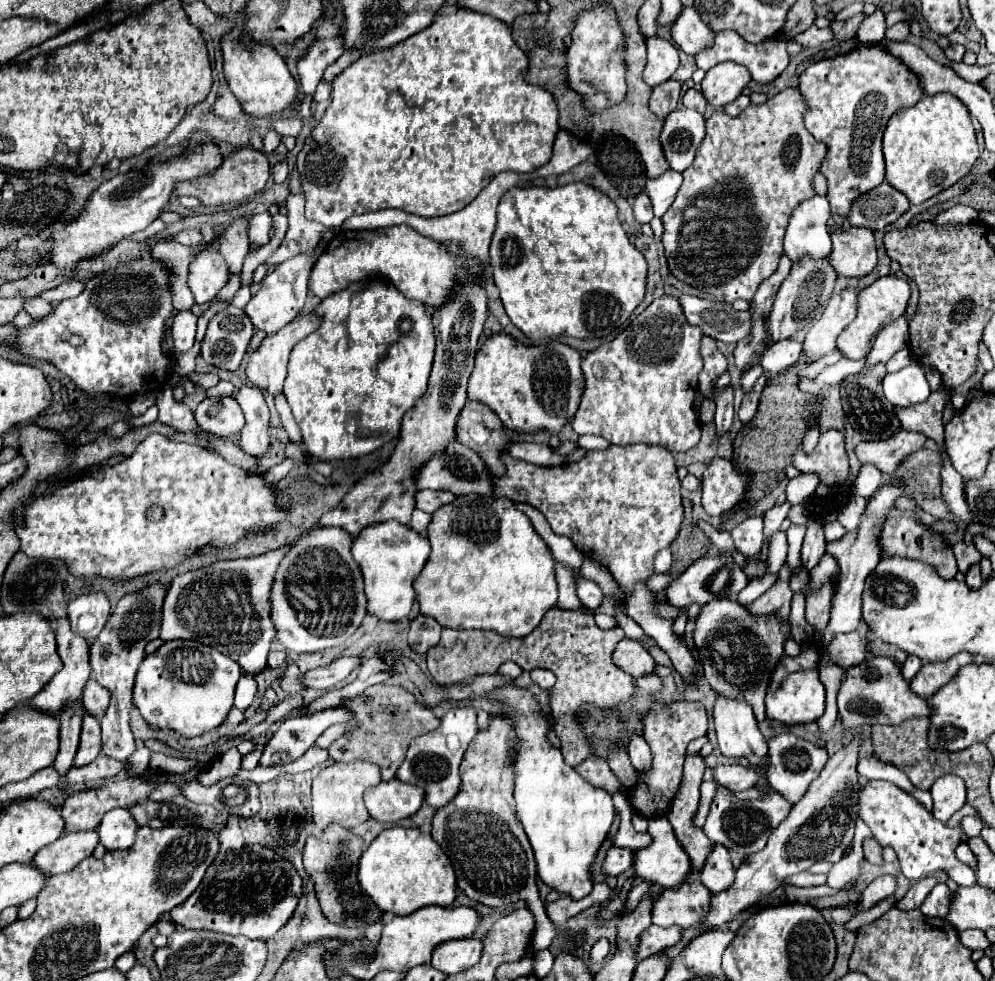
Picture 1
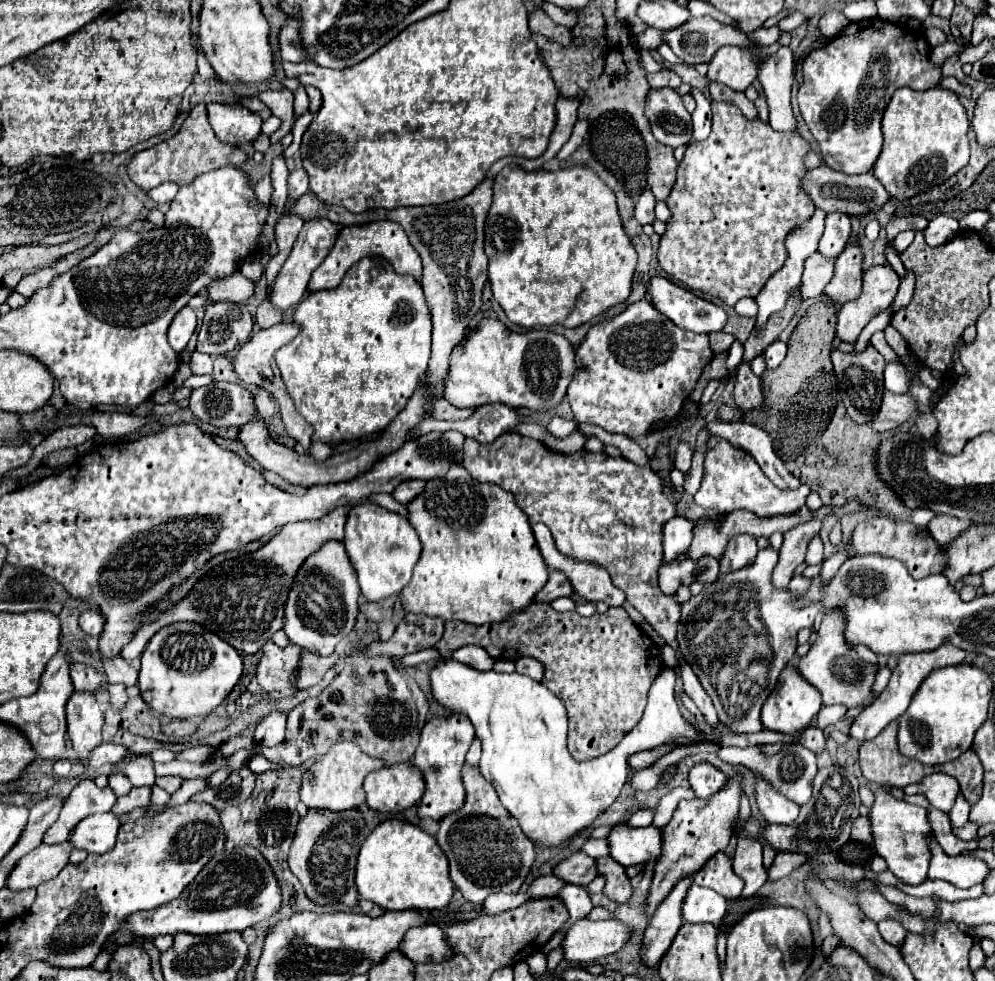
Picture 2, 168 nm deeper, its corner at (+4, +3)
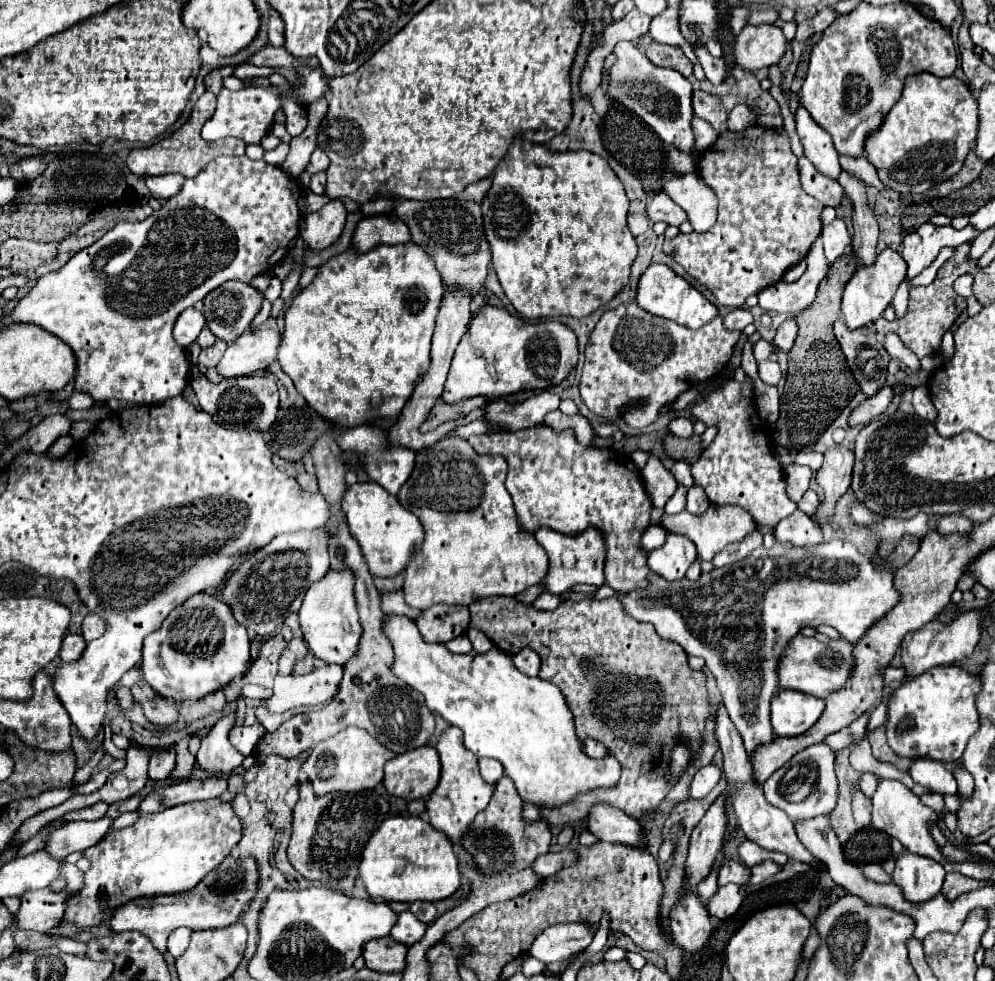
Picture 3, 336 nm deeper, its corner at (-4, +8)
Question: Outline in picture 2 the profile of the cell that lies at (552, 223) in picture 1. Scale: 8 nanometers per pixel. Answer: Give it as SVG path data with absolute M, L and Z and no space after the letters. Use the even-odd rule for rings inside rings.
M516 164L504 166L502 172L494 178L494 196L492 196L492 204L486 216L486 256L490 260L488 264L488 278L490 278L490 286L494 292L494 298L498 300L498 304L502 306L502 310L506 312L508 320L518 324L518 326L526 326L526 328L536 328L536 326L552 326L552 324L562 324L566 328L574 328L582 322L588 322L594 316L602 316L604 312L608 312L612 306L624 302L630 292L632 292L632 274L636 268L636 250L630 242L630 238L624 234L620 216L618 216L618 208L616 208L616 196L614 192L598 178L598 174L586 166L572 166L572 168L560 168L556 172L548 172L548 170L532 170L526 172Z

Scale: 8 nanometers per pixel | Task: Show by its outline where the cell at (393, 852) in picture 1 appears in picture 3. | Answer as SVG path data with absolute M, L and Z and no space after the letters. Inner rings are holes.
M388 817L380 829L370 837L362 851L360 861L360 879L366 885L366 891L382 901L442 901L456 893L460 887L460 869L458 869L458 857L452 849L452 843L446 835L436 831L428 821L420 817Z

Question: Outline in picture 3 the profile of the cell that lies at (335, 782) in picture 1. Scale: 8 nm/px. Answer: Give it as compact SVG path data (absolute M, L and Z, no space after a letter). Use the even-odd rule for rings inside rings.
M348 727L338 735L326 739L324 743L318 743L302 767L316 795L328 795L336 791L358 793L374 789L382 781L382 767L392 757L396 757L396 753L376 743L376 739L368 735L368 731L358 727Z

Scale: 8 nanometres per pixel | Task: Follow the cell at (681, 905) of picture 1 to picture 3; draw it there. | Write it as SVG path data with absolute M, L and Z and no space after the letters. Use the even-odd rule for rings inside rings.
M730 883L730 885L718 887L718 891L710 899L704 901L704 907L712 917L728 919L730 915L736 913L740 903L742 903L742 891L740 891L740 887Z

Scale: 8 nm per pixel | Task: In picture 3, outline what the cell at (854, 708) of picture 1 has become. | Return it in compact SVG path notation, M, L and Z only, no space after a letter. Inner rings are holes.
M798 635L792 639L792 647L784 653L780 659L780 687L782 689L796 689L810 693L814 697L826 699L830 693L840 691L840 687L846 685L846 681L852 677L856 659L854 659L854 645L848 643L846 639L830 639L830 643L820 643L814 637L804 637Z

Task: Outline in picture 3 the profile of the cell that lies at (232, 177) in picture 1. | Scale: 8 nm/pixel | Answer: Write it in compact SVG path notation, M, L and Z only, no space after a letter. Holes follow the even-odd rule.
M204 93L196 101L190 119L178 131L174 131L170 137L158 141L156 145L150 145L150 147L144 147L144 149L132 149L128 159L126 159L128 169L134 175L140 175L140 177L166 175L166 173L180 173L184 177L194 177L194 175L200 173L200 169L208 161L212 161L220 155L244 155L246 145L240 139L232 139L232 137L216 139L216 141L204 141L202 139L200 131L202 131L202 125L212 117L212 109L216 109L216 95L214 93Z

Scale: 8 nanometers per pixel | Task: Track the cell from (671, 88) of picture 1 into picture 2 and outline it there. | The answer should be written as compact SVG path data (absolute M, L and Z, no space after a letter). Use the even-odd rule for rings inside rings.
M664 68L660 72L648 74L646 78L648 78L648 84L652 88L678 88L682 84L680 76L674 70L670 70L670 68Z

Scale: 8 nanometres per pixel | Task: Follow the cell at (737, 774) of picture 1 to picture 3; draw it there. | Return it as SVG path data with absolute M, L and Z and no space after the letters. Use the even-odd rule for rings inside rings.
M706 765L706 767L702 767L696 775L694 775L694 779L692 779L692 783L690 783L690 795L694 797L694 799L702 799L702 797L706 797L714 787L716 787L716 783L720 781L720 777L722 777L722 771L716 767L716 765Z

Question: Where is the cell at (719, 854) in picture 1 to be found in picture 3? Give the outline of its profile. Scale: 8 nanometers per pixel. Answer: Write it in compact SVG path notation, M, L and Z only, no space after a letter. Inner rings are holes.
M724 857L722 865L718 867L718 885L726 885L726 883L736 883L740 889L746 887L750 879L750 869L744 867L744 863Z

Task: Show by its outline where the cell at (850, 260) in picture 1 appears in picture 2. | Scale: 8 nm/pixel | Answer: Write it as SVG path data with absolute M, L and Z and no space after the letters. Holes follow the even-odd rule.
M818 252L808 256L808 260L804 262L804 274L798 296L802 300L810 300L824 294L824 288L830 282L832 274L834 274L834 258L826 258Z

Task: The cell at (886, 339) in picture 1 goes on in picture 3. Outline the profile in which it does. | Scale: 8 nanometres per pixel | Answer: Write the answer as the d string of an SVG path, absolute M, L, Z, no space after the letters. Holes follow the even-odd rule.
M932 223L920 225L914 233L908 233L902 241L902 257L908 263L908 279L922 273L946 245L962 245L978 235L962 235L952 225L936 227Z

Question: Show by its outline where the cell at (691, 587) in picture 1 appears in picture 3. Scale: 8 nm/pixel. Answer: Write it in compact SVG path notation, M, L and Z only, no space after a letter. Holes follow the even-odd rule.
M672 533L664 547L648 553L648 567L666 581L680 581L696 557L694 543L684 535Z

